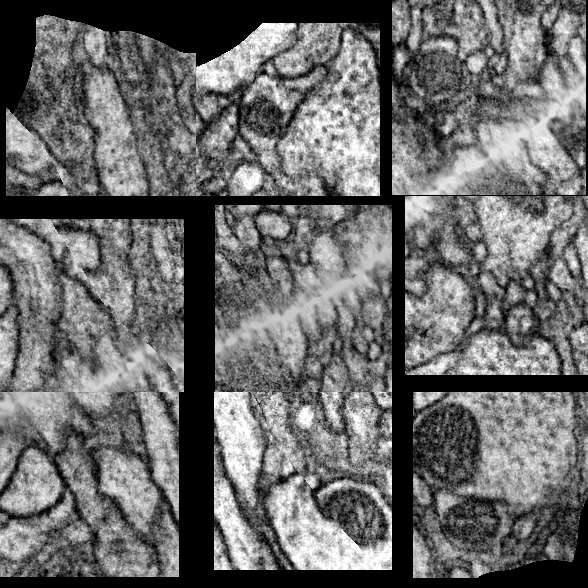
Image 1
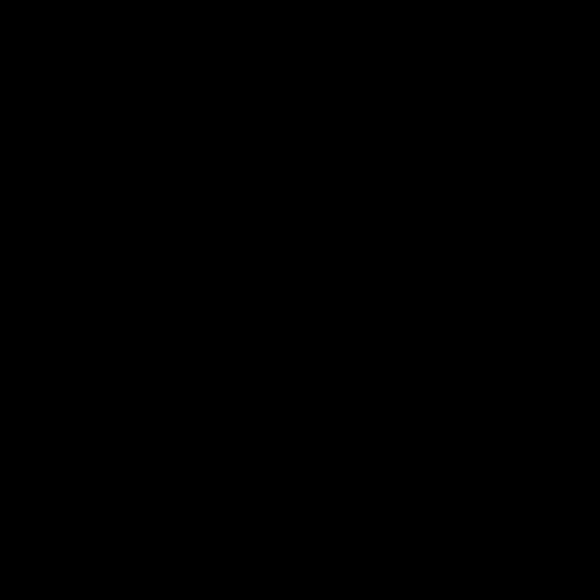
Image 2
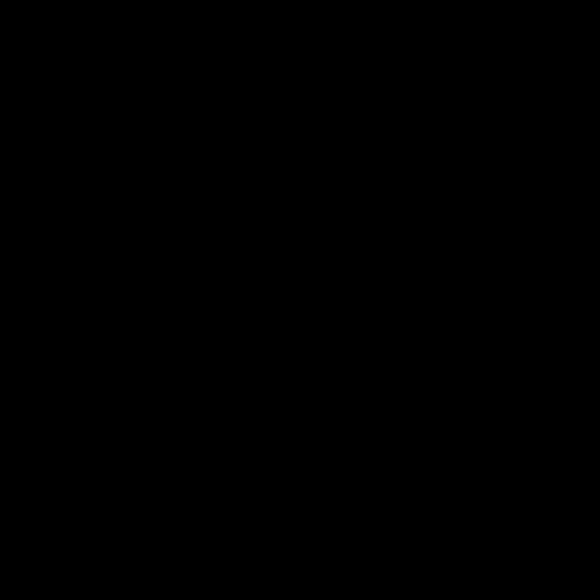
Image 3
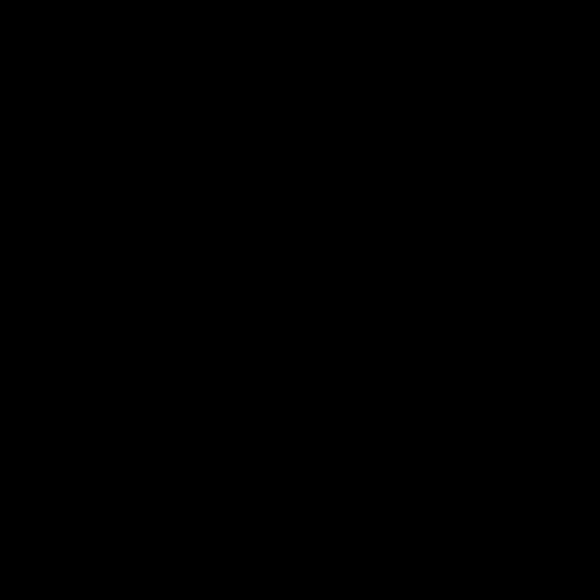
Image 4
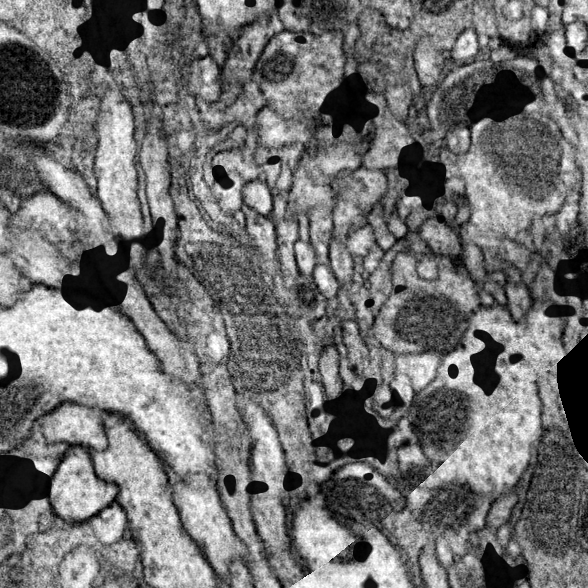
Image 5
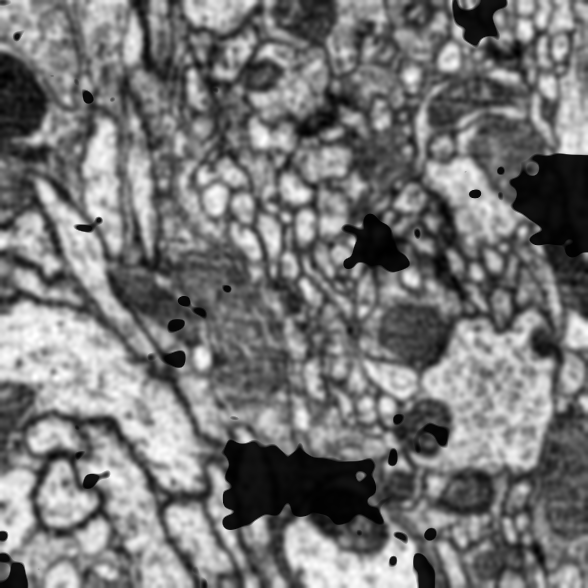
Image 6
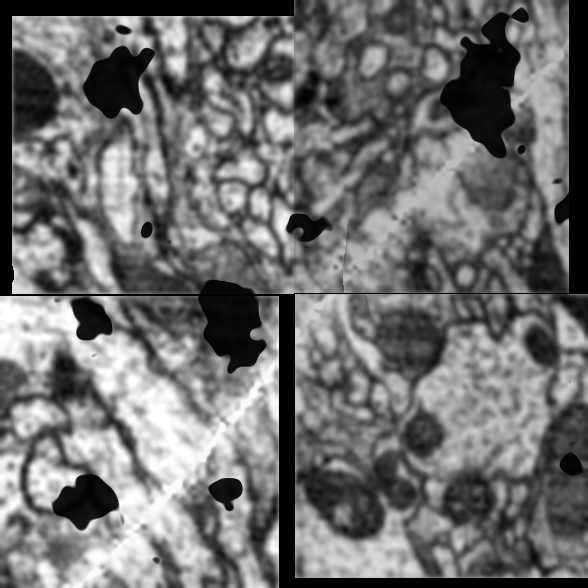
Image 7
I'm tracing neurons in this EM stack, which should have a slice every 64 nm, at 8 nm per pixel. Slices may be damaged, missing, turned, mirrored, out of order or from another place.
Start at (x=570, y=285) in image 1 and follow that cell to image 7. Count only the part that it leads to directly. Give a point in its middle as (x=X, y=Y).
(x=530, y=231)

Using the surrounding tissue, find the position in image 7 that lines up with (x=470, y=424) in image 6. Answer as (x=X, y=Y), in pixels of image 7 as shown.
(x=467, y=432)

